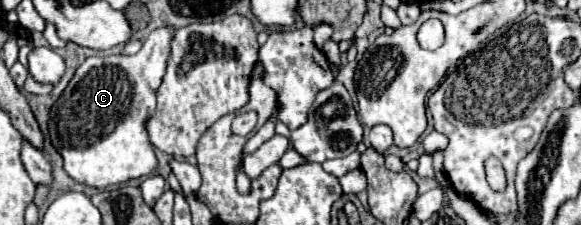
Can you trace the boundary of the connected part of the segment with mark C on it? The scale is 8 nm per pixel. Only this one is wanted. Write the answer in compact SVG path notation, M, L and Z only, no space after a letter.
M174 27L154 29L136 55L88 57L50 109L50 141L62 155L64 171L78 183L106 189L134 177L152 175L156 155L148 141L146 119L156 109L156 89L162 83Z

